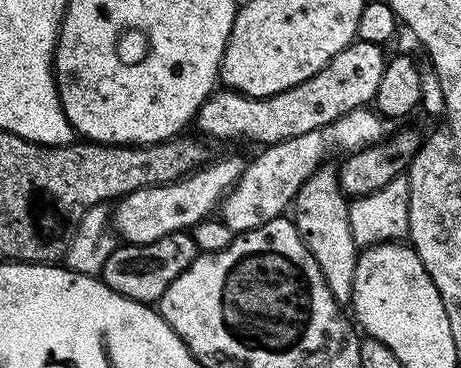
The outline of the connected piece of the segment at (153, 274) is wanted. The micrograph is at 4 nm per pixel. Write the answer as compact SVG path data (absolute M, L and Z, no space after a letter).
M188 231L172 232L155 242L146 244L126 244L113 249L113 253L103 262L99 279L113 292L123 294L140 304L152 305L160 301L161 295L191 266L191 262L199 255L192 235Z

